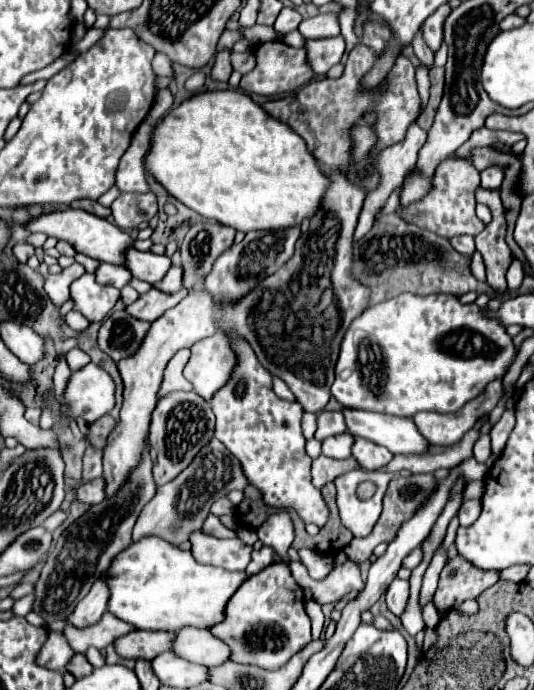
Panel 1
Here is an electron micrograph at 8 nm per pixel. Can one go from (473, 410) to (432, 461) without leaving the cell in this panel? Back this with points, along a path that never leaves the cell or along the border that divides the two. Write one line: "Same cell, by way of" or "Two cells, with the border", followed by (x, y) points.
Two cells, with the border (431, 446), (449, 447), (452, 445), (457, 445), (462, 440), (462, 437), (465, 437), (466, 433), (469, 433), (485, 416), (488, 416)

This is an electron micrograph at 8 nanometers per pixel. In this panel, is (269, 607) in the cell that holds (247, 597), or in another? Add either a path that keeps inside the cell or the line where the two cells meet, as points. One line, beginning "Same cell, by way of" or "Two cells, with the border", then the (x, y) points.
Same cell, by way of (257, 608)

